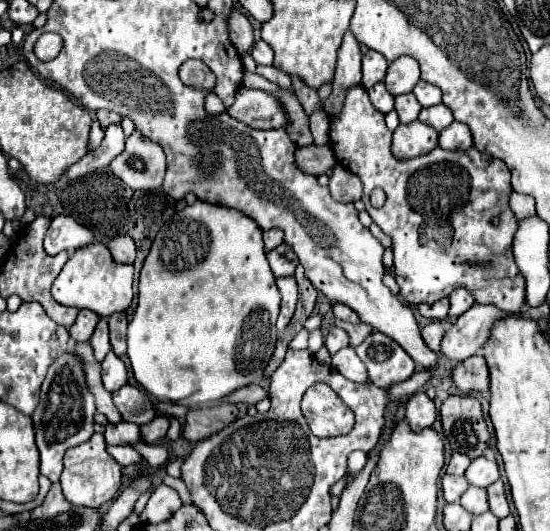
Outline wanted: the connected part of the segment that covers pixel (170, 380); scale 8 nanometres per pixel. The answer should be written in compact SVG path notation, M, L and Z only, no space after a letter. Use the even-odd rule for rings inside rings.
M196 200L194 204L182 208L168 224L160 228L156 234L150 254L144 260L142 272L140 272L140 284L138 284L138 308L134 312L132 322L128 324L128 358L130 366L134 372L134 378L140 382L144 390L148 390L152 396L156 396L162 402L176 402L184 406L198 406L202 402L218 402L226 394L246 386L246 384L258 384L262 380L262 372L272 358L274 344L278 340L277 329L274 328L278 318L278 308L280 308L280 292L276 288L276 278L268 266L268 258L264 252L264 240L262 240L262 230L254 226L252 218L246 218L246 214L230 210L226 206L210 204L204 200Z

